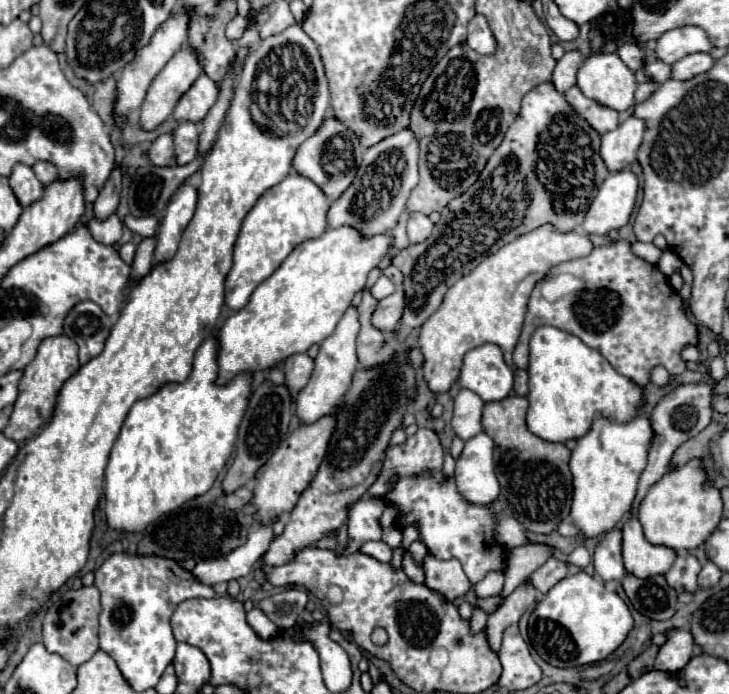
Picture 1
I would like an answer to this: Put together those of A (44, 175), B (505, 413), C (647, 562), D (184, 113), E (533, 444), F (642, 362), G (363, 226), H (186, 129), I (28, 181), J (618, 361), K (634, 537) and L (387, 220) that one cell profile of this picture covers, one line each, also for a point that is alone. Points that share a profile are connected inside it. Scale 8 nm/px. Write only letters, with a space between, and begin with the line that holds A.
A
B E
C K
D
F J
G L
H
I

